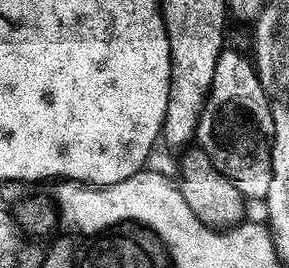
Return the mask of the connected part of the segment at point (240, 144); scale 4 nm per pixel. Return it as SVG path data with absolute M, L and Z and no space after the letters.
M232 51L221 54L195 141L250 202L264 202L268 198L273 178L272 109L261 89L254 62L248 56Z

